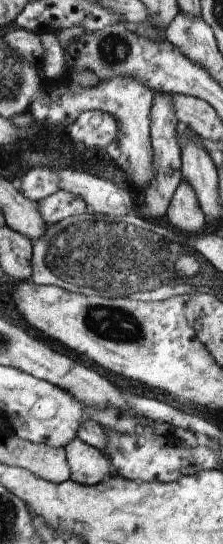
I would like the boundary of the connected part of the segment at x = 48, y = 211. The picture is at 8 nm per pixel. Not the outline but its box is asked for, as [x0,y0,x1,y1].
[37,189,88,225]

